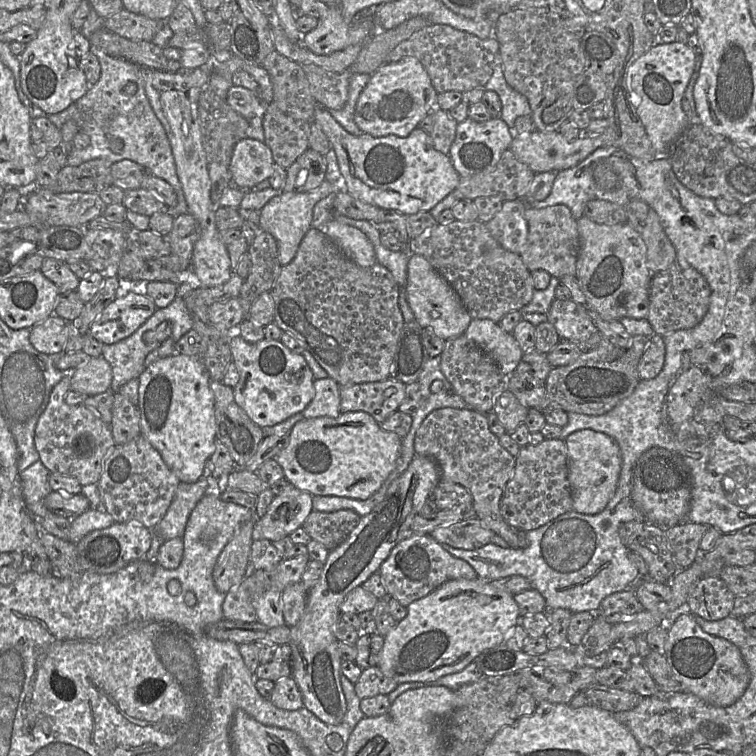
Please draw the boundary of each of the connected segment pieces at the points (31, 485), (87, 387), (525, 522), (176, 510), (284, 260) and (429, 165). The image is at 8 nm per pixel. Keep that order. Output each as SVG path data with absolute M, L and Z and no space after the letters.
M39 460L20 473L22 495L34 519L43 519L52 513L44 505L45 497L52 491L48 482L49 474Z
M92 357L85 365L77 367L70 375L70 389L94 396L111 389L113 372L110 364L102 357Z
M545 438L539 444L521 446L515 457L512 477L501 499L500 512L504 520L512 527L530 531L571 510L573 500L568 480L565 441Z
M202 477L196 482L180 482L173 500L159 523L152 528L163 541L183 536L192 510L205 495L208 480Z
M324 180L318 188L308 192L295 193L282 191L260 210L258 225L264 231L271 234L277 241L278 258L281 266L289 264L296 256L303 237L311 228L313 209L316 203L332 192L336 192L336 194L339 192L338 185L335 186L327 180Z
M320 105L315 109L313 123L328 137L337 155L342 186L355 199L380 209L412 215L429 212L459 184L460 175L449 155L436 150L430 135L418 127L405 138L396 135L373 137L364 133L354 136Z

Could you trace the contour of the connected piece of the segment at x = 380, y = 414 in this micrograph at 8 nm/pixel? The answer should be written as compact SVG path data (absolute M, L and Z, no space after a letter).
M393 378L377 382L366 382L350 386L340 386L341 413L362 411L371 415L379 424L396 412L405 398L406 384Z

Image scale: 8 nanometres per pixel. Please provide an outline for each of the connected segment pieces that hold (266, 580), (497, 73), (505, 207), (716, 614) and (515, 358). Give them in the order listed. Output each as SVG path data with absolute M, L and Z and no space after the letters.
M297 556L282 560L271 570L255 570L243 582L225 594L222 604L223 619L256 622L253 600L269 590L282 592L288 585L301 581L309 556Z
M499 52L495 55L493 74L484 88L498 94L502 105L499 118L510 128L513 138L516 135L514 129L516 118L531 116L531 108L528 99L506 82L502 69L502 57Z
M522 200L503 201L500 211L485 223L493 238L506 250L520 254L528 238L526 205Z
M708 575L694 584L683 611L708 621L717 621L731 614L735 598L722 579Z
M472 319L463 335L483 349L496 362L505 376L513 374L524 353L512 333L505 332L499 323L489 319Z

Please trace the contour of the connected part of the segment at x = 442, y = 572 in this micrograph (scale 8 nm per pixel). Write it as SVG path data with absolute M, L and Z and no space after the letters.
M411 535L399 542L380 566L379 574L388 598L396 599L406 608L445 582L456 579L474 580L478 577L470 564L451 555L430 535Z

